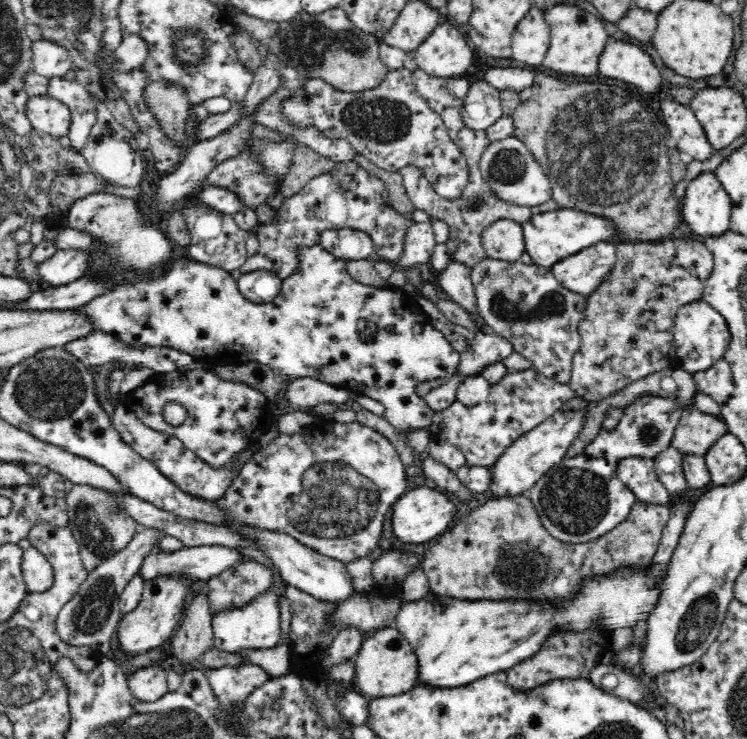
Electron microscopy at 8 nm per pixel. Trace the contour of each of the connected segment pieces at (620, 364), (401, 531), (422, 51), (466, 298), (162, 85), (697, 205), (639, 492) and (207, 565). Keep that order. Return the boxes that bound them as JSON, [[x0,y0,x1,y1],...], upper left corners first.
[[569,239,713,401],[392,486,458,544],[415,23,472,78],[438,260,492,332],[143,80,191,146],[681,171,731,236],[616,457,672,506],[139,546,249,581]]

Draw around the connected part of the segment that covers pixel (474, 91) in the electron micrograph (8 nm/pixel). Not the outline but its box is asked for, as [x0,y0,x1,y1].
[460,78,502,131]

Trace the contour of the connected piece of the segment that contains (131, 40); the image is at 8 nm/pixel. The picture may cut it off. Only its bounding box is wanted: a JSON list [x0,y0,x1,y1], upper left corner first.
[115,30,148,73]

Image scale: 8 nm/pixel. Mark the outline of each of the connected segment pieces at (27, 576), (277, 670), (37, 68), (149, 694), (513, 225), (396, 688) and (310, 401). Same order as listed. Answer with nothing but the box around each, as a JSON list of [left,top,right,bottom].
[[21,548,54,592],[240,644,293,678],[31,40,72,77],[127,664,168,702],[480,219,525,262],[354,627,420,698],[286,377,353,411]]

